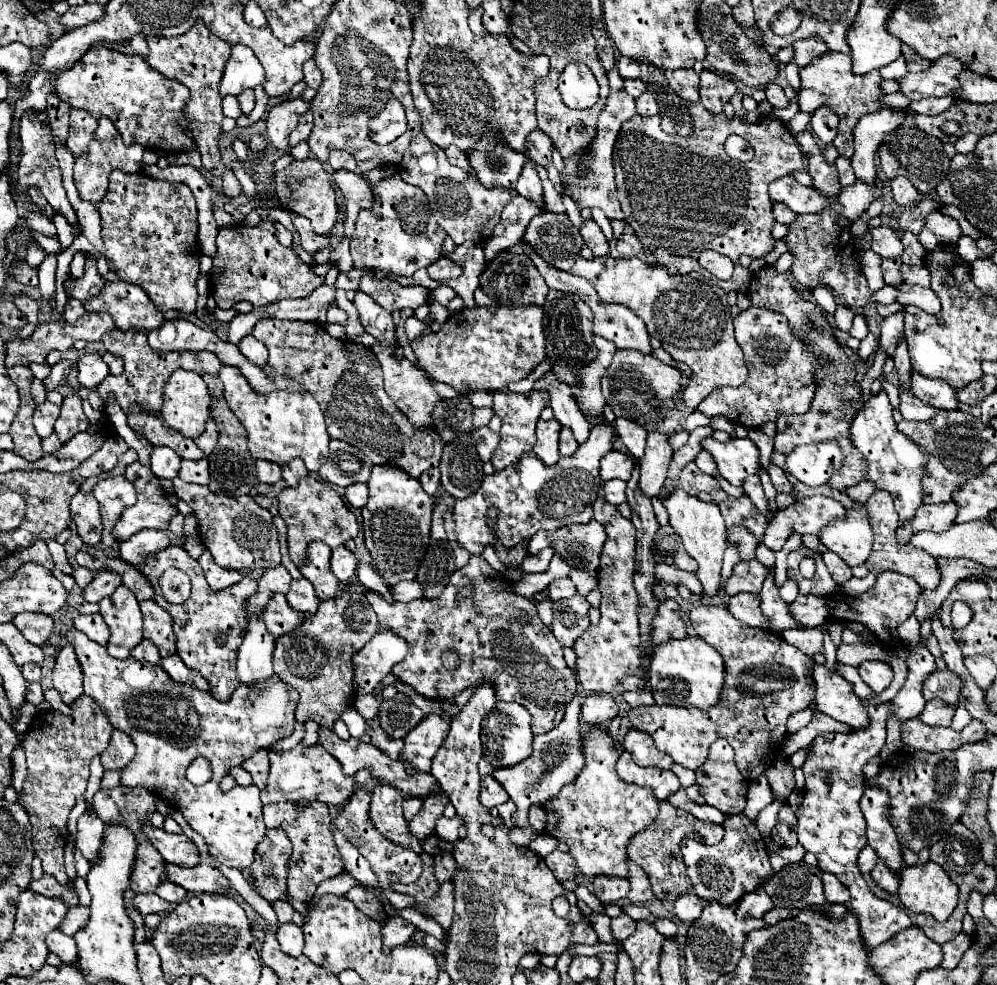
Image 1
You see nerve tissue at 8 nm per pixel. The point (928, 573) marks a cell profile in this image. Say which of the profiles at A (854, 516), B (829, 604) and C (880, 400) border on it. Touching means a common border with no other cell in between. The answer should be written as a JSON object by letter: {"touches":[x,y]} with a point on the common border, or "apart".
{"A":{"touches":[872,532]},"B":{"touches":[903,574]},"C":{"touches":[892,500]}}

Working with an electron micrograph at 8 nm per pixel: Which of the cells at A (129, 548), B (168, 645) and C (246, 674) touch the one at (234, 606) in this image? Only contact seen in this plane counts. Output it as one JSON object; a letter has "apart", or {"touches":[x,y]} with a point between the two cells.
{"A":{"touches":[152,553]},"B":{"touches":[171,622]},"C":{"touches":[237,652]}}

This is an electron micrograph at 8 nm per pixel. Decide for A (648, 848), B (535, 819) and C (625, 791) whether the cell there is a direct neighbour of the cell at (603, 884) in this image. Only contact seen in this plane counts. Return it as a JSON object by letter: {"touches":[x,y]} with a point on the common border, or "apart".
{"A":"apart","B":"apart","C":{"touches":[611,875]}}

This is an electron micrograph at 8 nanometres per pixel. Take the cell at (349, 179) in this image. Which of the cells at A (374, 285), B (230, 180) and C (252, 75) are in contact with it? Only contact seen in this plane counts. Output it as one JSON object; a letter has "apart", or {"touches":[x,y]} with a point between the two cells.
{"A":"apart","B":"apart","C":"apart"}

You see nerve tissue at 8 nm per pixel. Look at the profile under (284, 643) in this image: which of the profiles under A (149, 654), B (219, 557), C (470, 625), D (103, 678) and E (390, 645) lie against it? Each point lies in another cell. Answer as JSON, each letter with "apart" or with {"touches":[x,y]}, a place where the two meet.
{"A":"apart","B":"apart","C":{"touches":[373,611]},"D":{"touches":[294,688]},"E":{"touches":[352,663]}}

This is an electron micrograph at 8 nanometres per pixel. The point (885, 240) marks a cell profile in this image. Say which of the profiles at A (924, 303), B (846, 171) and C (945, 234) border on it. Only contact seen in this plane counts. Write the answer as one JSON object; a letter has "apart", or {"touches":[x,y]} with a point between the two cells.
{"A":"apart","B":"apart","C":"apart"}

